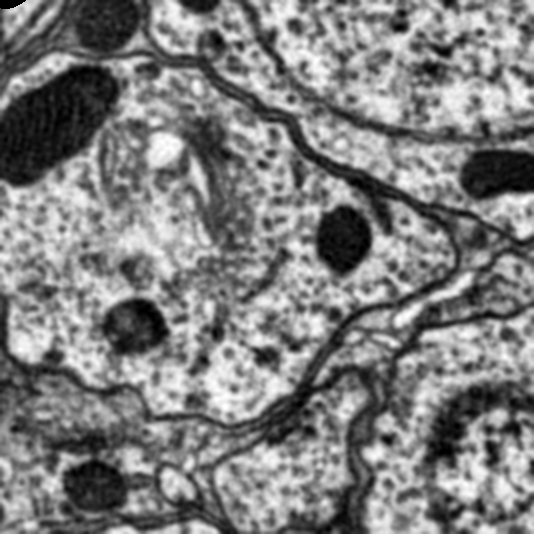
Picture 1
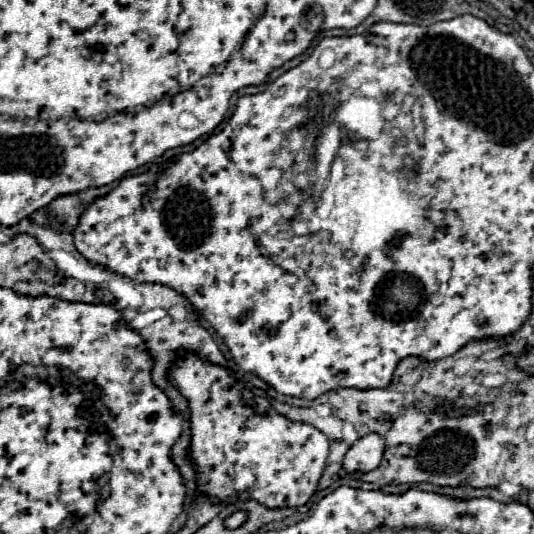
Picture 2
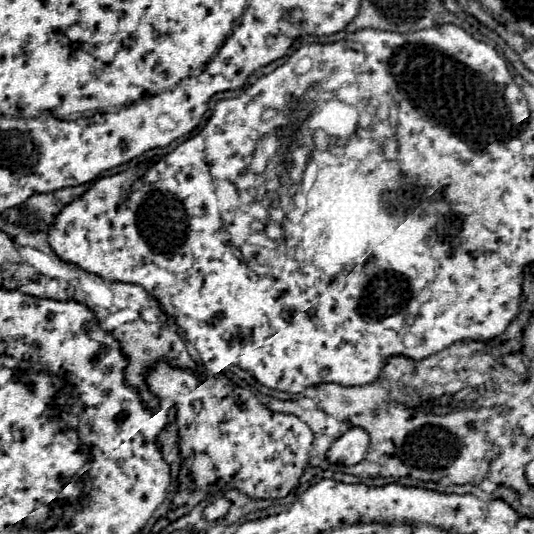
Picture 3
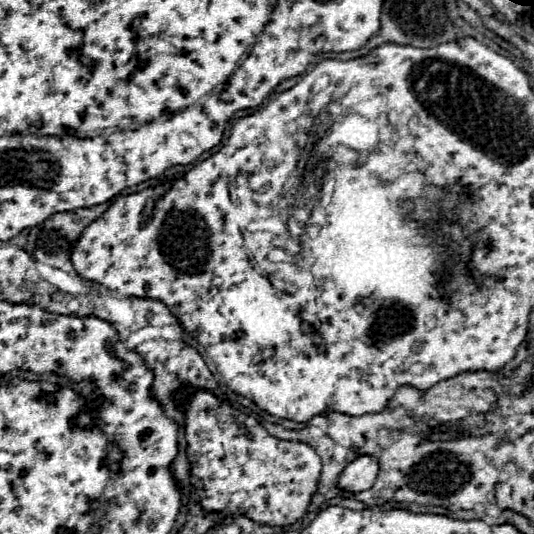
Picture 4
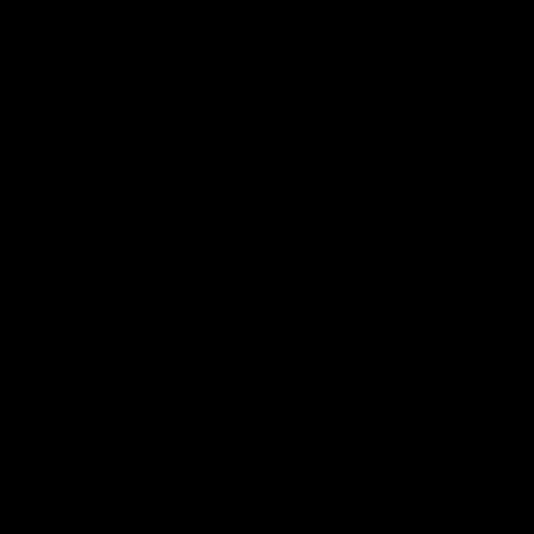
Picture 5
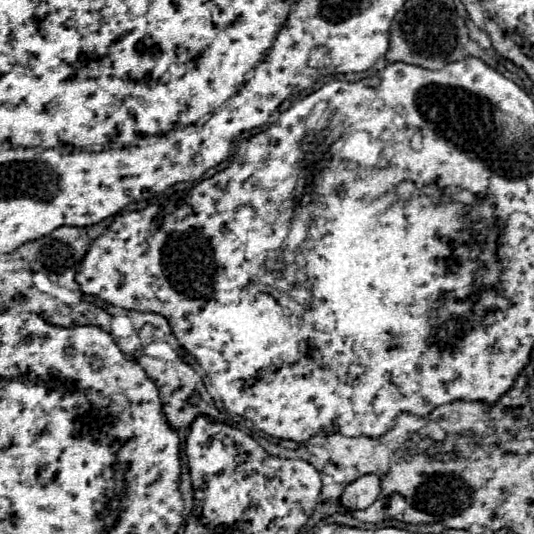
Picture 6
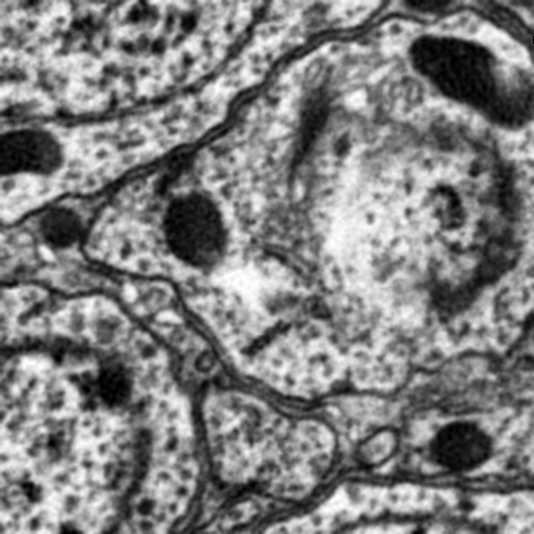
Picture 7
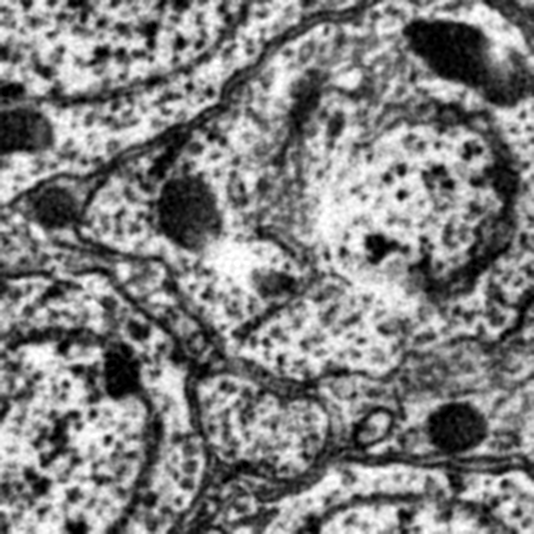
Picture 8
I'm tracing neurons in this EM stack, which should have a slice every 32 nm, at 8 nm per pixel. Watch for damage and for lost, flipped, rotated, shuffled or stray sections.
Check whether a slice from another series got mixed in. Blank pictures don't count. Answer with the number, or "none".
none

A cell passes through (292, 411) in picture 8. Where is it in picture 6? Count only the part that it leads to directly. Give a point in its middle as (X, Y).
(239, 487)

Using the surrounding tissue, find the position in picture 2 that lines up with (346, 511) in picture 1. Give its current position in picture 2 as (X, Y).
(194, 487)

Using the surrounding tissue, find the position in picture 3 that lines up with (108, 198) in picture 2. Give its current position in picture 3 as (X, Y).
(83, 197)

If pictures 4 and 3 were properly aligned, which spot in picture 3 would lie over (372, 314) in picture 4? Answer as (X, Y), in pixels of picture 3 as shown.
(366, 286)

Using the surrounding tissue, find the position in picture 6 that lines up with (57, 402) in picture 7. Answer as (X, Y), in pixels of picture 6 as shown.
(45, 431)

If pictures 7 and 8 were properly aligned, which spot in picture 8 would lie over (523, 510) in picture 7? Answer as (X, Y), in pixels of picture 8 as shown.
(515, 492)

